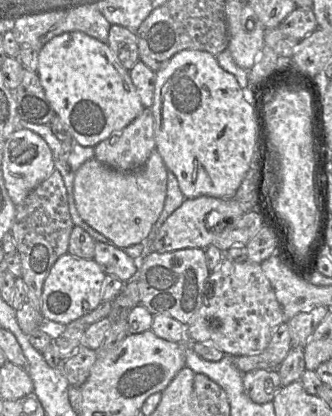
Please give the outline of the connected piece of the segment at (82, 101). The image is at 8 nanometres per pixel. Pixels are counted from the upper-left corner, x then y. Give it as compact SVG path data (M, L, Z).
M80 31L66 32L39 51L37 74L45 95L76 144L95 147L121 132L145 109L126 70L108 44Z

